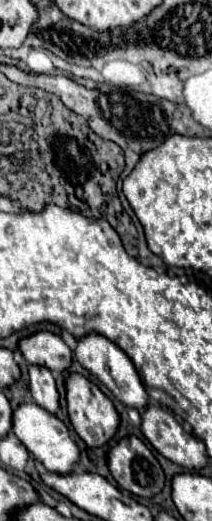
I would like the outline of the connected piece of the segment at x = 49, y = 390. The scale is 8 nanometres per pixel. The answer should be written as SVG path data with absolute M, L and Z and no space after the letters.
M31 366L29 368L29 390L31 390L31 396L33 400L45 408L47 412L51 414L57 414L59 410L59 392L57 392L57 386L55 386L55 378L53 374L47 370L47 368L35 368Z

